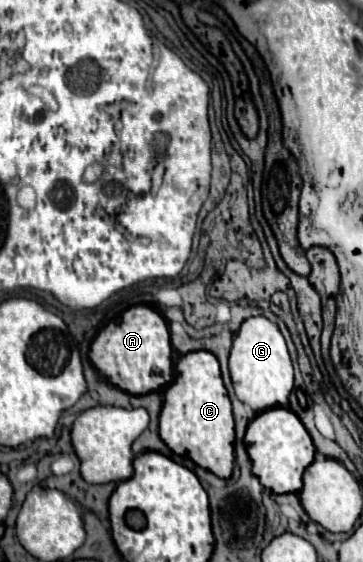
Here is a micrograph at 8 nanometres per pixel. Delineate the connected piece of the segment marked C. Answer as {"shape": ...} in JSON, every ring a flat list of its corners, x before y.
{"shape":[[194,351,180,357,176,377,164,395,160,413,160,437,178,455,190,457,198,467,230,479,234,469,234,417,228,391,222,381,220,363,208,351]]}

